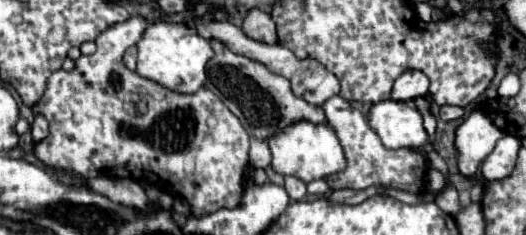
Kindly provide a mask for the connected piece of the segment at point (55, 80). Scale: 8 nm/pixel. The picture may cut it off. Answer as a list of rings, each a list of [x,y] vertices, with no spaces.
[[[131,16],[129,20],[121,22],[121,24],[113,24],[109,26],[107,30],[103,30],[99,34],[99,38],[95,40],[97,44],[97,52],[91,54],[91,56],[79,56],[75,60],[75,68],[73,70],[57,70],[51,74],[49,78],[49,84],[47,84],[47,90],[43,94],[43,98],[39,100],[39,104],[33,106],[33,112],[41,112],[47,122],[49,122],[49,136],[35,142],[33,146],[33,152],[35,156],[39,158],[39,162],[47,168],[61,168],[65,172],[77,172],[81,174],[85,180],[91,180],[91,178],[97,178],[97,176],[109,176],[109,178],[133,178],[133,180],[139,180],[139,182],[147,182],[151,186],[157,186],[159,190],[175,196],[175,198],[183,198],[189,202],[191,206],[191,214],[193,216],[209,216],[213,212],[217,212],[219,208],[235,208],[243,196],[243,190],[245,190],[245,168],[249,168],[249,136],[247,136],[247,130],[239,124],[239,120],[235,120],[235,116],[229,112],[229,108],[211,92],[207,90],[205,86],[195,92],[195,94],[177,94],[177,92],[171,92],[147,78],[141,78],[137,72],[131,72],[125,64],[123,64],[123,54],[129,46],[135,46],[145,30],[151,26],[149,20],[145,20],[143,16]]]

